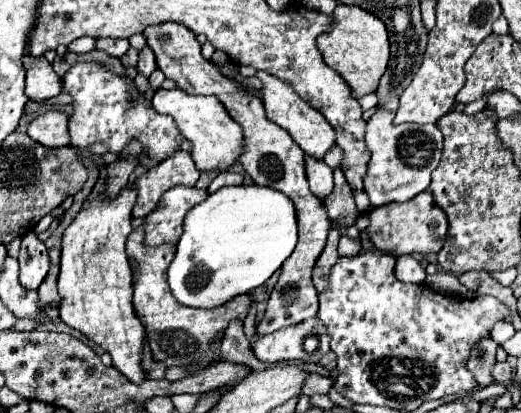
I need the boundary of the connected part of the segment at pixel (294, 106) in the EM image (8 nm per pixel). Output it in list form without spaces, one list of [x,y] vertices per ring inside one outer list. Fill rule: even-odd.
[[[257,71],[257,77],[263,81],[263,105],[267,119],[283,127],[293,137],[293,141],[305,151],[305,155],[321,161],[325,153],[335,145],[335,129],[325,121],[325,117],[317,109],[309,107],[287,81],[281,81],[265,71]]]

